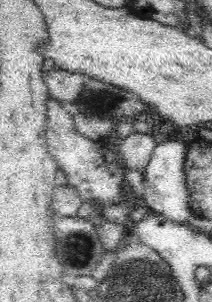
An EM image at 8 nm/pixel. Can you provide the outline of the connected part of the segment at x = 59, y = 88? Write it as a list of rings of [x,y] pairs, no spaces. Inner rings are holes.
[[[57,67],[43,73],[43,81],[47,85],[49,97],[69,109],[78,99],[76,95],[82,93],[82,85],[86,78],[81,73],[74,73]]]

